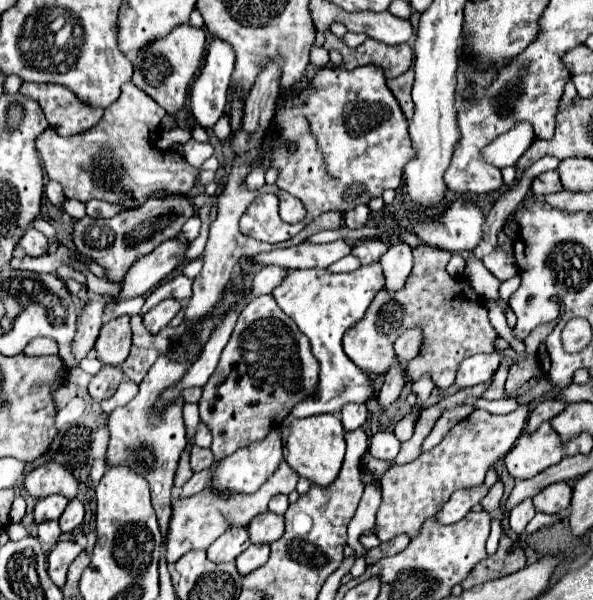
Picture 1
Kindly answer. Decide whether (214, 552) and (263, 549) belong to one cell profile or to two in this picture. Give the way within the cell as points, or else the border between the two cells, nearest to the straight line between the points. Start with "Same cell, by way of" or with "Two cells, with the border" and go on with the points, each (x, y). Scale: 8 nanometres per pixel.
Two cells, with the border (236, 563), (236, 559), (241, 555), (241, 552), (247, 550), (247, 548), (249, 548), (249, 546), (252, 543)

